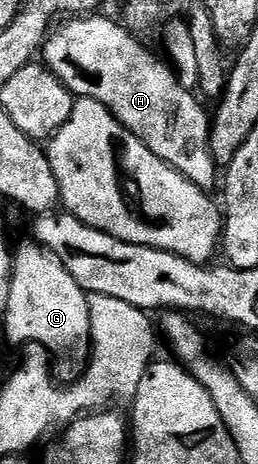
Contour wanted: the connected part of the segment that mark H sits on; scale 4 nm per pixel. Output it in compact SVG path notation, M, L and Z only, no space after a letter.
M75 16L56 25L53 32L48 34L41 51L42 61L47 69L57 76L57 80L61 80L61 84L65 84L65 88L76 99L88 98L100 102L126 130L133 132L133 136L141 140L141 144L145 144L145 148L149 148L149 152L153 152L153 156L165 160L165 164L197 184L197 188L214 191L214 186L216 189L220 181L221 170L213 160L211 118L208 111L207 114L203 111L204 103L192 91L181 88L179 75L174 69L162 57L159 59L157 55L150 54L139 43L142 41L126 26L116 19L115 23L111 18L99 17Z

